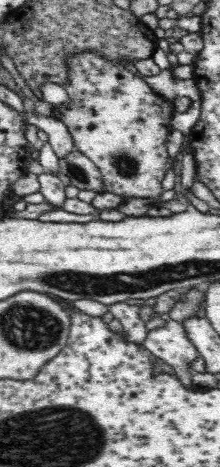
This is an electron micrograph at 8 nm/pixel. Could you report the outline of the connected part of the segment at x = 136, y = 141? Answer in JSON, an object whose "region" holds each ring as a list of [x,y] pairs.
{"region":[[[84,51],[72,56],[67,58],[70,74],[68,83],[62,83],[68,101],[60,104],[54,115],[68,126],[75,149],[90,158],[102,172],[105,191],[120,195],[126,200],[131,197],[158,199],[167,187],[164,181],[169,157],[166,141],[173,129],[171,117],[175,111],[174,103],[157,94],[142,78],[116,62],[108,62],[99,53]]]}

